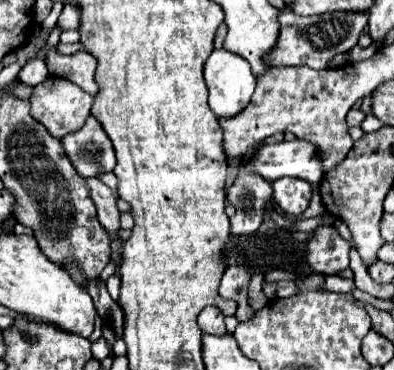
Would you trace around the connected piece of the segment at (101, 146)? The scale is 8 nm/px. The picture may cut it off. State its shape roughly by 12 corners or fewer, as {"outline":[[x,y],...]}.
{"outline":[[93,116],[61,144],[77,174],[93,178],[117,164]]}

